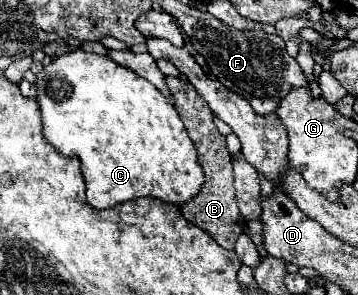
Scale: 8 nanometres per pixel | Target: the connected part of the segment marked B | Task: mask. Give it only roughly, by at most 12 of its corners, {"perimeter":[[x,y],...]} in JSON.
{"perimeter":[[179,76],[165,84],[197,148],[201,192],[179,206],[233,250],[243,232],[231,156],[211,108]]}

